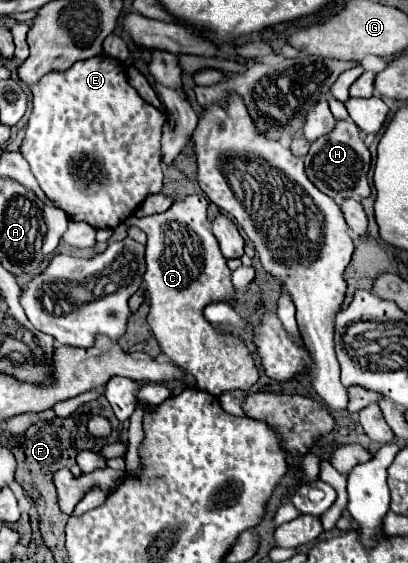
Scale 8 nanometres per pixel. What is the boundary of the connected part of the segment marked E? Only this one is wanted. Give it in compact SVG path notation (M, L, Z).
M109 55L77 61L67 71L51 71L31 87L33 111L25 127L21 155L29 161L31 173L41 189L73 221L85 221L95 229L115 229L149 197L161 191L161 135L167 115L143 101L127 83L123 63Z

